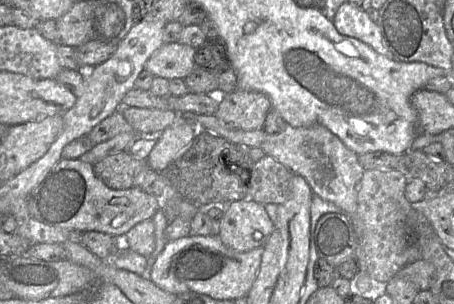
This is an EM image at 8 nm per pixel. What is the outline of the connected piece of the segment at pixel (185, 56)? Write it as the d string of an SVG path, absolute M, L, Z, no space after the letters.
M180 42L163 43L145 62L144 69L167 80L185 79L196 67L196 49Z

